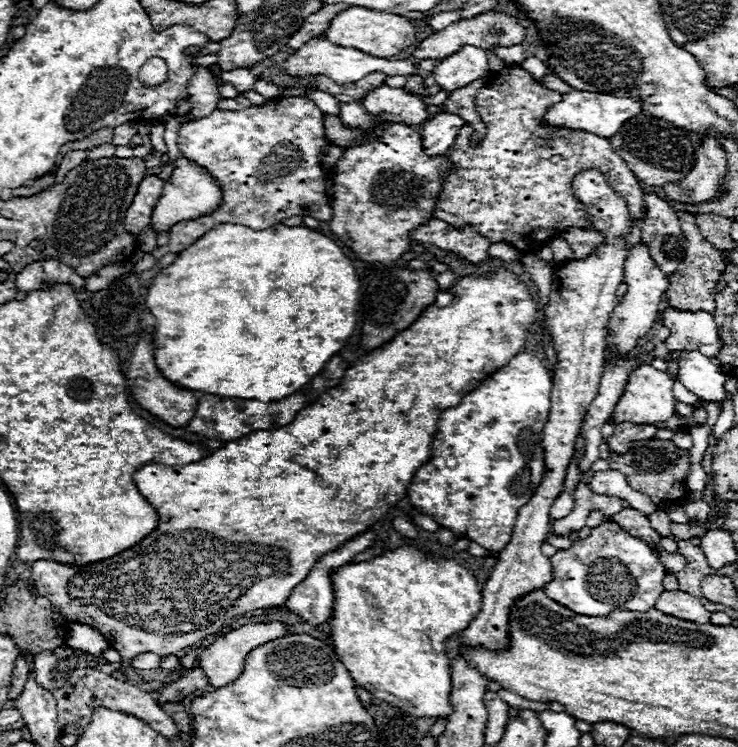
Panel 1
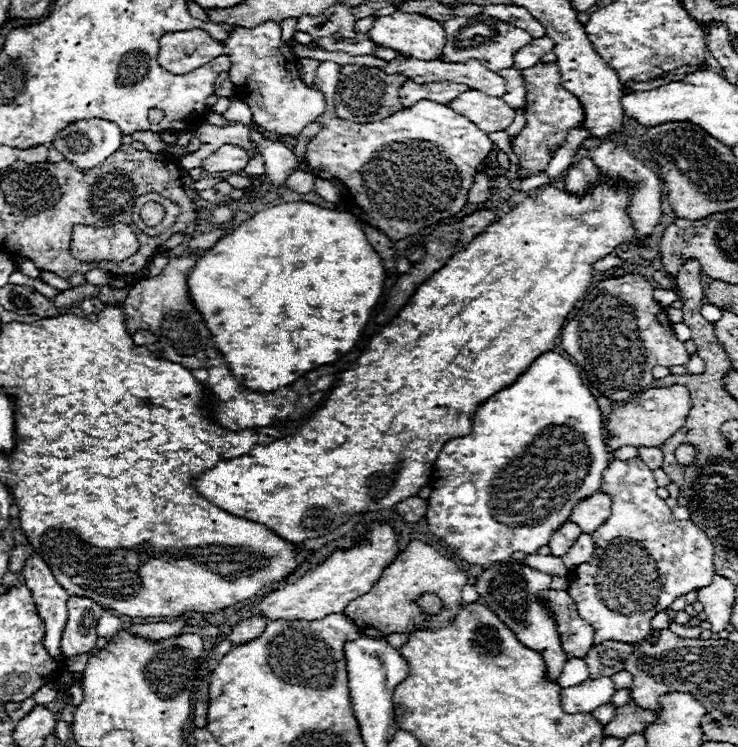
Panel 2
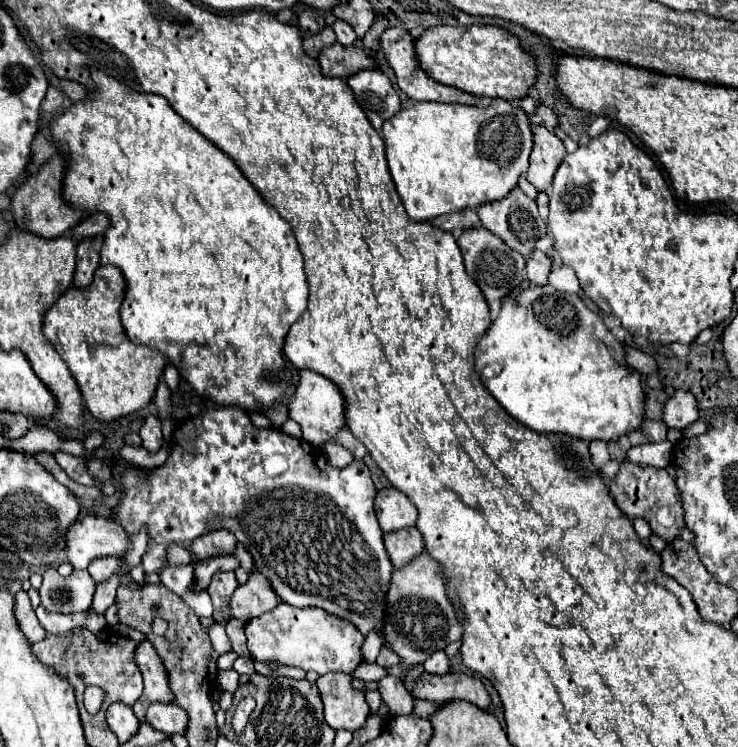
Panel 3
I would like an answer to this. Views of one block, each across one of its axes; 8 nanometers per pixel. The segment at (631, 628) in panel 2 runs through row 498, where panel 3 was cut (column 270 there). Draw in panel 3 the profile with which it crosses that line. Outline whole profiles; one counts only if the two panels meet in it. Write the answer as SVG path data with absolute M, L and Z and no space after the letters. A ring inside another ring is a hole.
M282 602L272 612L248 620L244 630L248 638L248 652L256 662L278 662L282 666L314 670L320 676L328 672L352 674L362 662L360 646L364 636L352 622L322 612L322 608L294 608Z

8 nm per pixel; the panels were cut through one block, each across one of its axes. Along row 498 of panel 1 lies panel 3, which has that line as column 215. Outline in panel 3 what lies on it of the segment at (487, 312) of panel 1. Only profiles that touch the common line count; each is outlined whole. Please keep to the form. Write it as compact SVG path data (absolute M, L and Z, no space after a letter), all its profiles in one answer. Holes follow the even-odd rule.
M90 68L90 76L94 80L94 88L88 92L86 100L74 102L64 114L54 118L50 124L52 138L64 150L66 154L66 176L62 194L64 200L82 212L94 214L104 212L110 220L110 226L104 232L104 244L100 250L100 262L102 264L114 264L122 268L126 278L126 300L122 304L120 316L122 324L126 328L128 338L134 344L144 344L150 348L156 348L164 352L172 364L178 368L180 376L188 380L188 384L202 396L226 404L226 406L240 406L246 412L258 412L260 408L270 408L274 402L280 402L286 394L292 374L286 366L286 360L282 356L284 338L290 330L290 326L300 318L300 314L306 310L308 304L308 282L304 274L304 260L300 256L298 244L294 240L294 234L286 220L280 218L280 214L274 208L268 208L268 204L262 200L262 196L256 192L256 188L244 178L244 174L238 170L238 166L212 142L208 142L198 130L194 130L190 124L186 124L166 102L166 98L156 94L142 94L132 90L130 86L118 82L116 78L104 74L102 70Z

